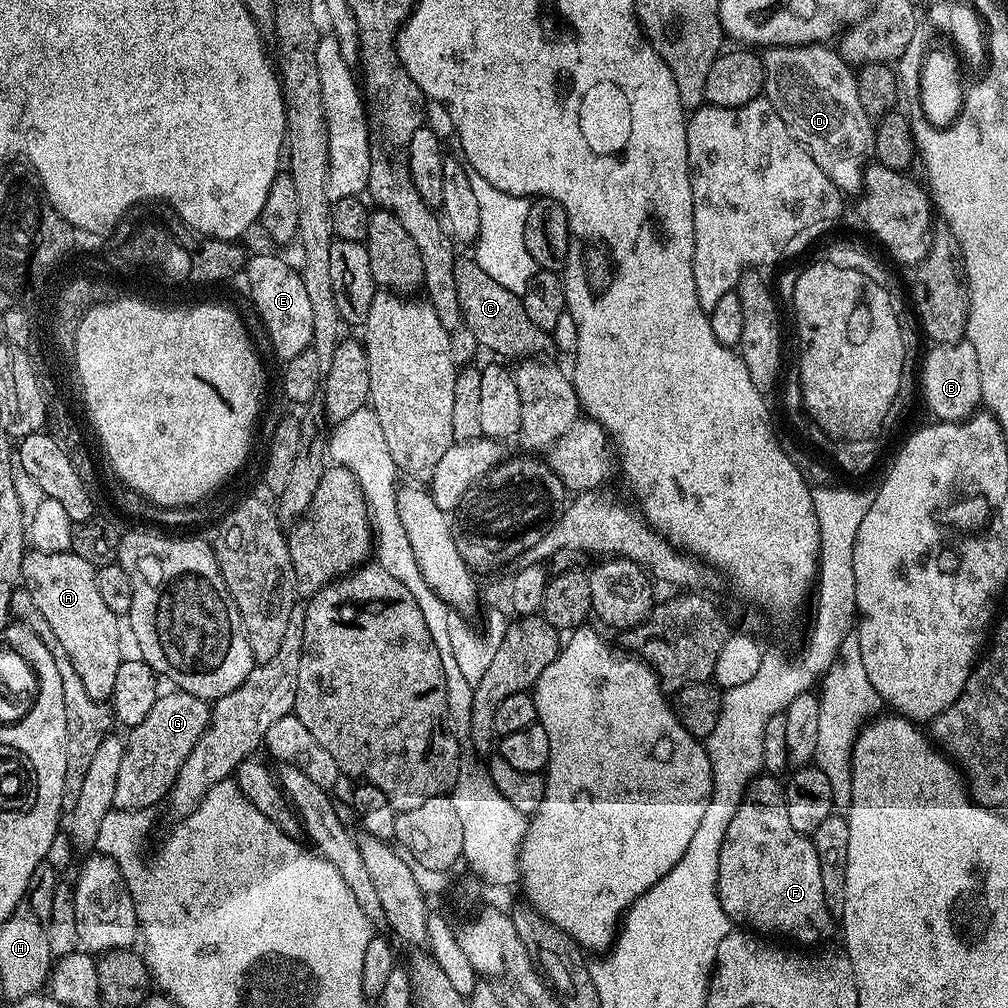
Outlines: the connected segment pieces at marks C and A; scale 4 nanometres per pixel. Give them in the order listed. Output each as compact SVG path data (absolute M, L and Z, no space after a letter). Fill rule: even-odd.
M457 259L454 282L458 285L458 302L462 305L463 327L473 332L485 353L493 352L496 355L493 357L496 358L544 358L548 356L548 351L553 351L551 335L530 322L523 299L506 290L506 286L494 282L494 278L490 278L490 274L486 274L486 270L482 270L482 266L478 266L475 259Z
M28 550L20 567L23 587L34 598L38 614L46 618L46 626L54 630L54 638L62 642L62 650L70 658L86 694L101 702L107 701L114 690L114 678L122 659L120 653L121 617L106 607L106 601L98 594L97 565L78 558L72 551L46 554Z

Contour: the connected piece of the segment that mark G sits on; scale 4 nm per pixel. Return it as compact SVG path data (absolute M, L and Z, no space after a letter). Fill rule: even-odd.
M168 690L165 694L157 695L154 706L150 706L150 714L134 726L124 740L124 753L122 754L122 766L118 766L118 786L114 790L113 809L122 812L143 812L152 810L156 803L163 801L172 791L176 783L176 776L182 770L182 762L186 762L186 754L194 750L194 742L202 738L202 734L208 728L210 719L209 701L200 700L194 694L179 690Z

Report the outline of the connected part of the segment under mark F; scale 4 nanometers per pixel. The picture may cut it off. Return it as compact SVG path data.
M761 774L748 782L742 802L738 806L738 810L734 810L734 818L730 818L730 826L726 826L726 836L718 854L716 893L720 899L722 910L728 915L728 919L737 925L747 926L756 934L768 934L764 932L772 931L776 936L785 936L786 939L797 940L800 944L816 944L832 928L832 912L828 909L830 897L824 892L824 887L822 886L822 870L820 869L818 854L814 850L811 839L801 834L798 830L794 830L794 825L790 823L790 814L786 814L786 806L788 804L784 801L785 789L782 787L781 781L779 784L776 780L779 779L775 775Z

